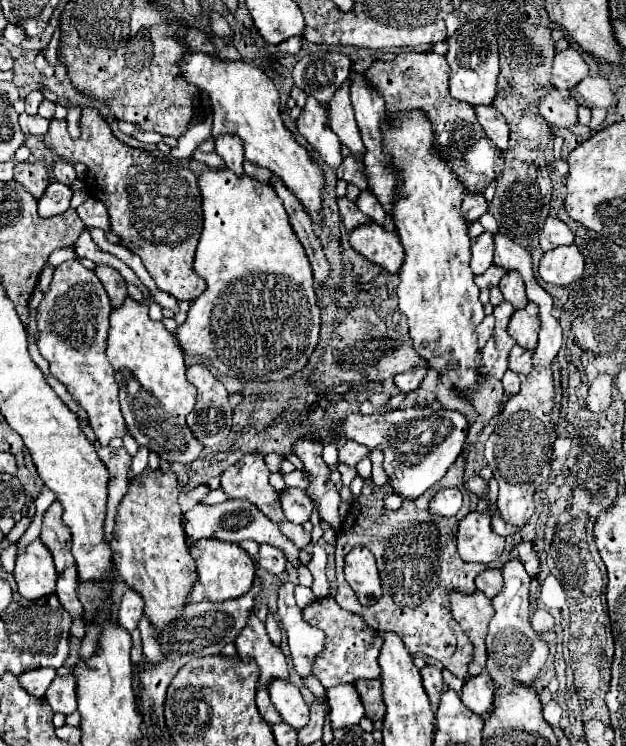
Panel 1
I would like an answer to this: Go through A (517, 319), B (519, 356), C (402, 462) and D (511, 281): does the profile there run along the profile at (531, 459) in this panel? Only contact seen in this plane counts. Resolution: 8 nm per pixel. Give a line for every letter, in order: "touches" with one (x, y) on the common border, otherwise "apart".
A: touches (540, 322)
B: touches (531, 366)
C: apart
D: touches (523, 282)

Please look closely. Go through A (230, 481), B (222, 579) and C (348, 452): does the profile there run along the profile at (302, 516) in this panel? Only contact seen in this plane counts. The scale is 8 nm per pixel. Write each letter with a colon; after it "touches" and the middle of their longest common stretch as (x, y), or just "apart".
A: touches (283, 512)
B: apart
C: apart

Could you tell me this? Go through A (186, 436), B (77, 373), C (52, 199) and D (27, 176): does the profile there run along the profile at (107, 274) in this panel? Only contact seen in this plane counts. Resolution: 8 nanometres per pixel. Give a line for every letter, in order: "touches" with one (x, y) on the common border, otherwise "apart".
A: touches (122, 304)
B: touches (104, 289)
C: apart
D: apart

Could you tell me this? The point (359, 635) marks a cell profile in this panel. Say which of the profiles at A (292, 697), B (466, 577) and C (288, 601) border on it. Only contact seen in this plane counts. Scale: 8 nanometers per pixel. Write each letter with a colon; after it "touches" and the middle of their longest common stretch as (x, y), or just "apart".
A: apart
B: touches (356, 615)
C: touches (323, 641)

